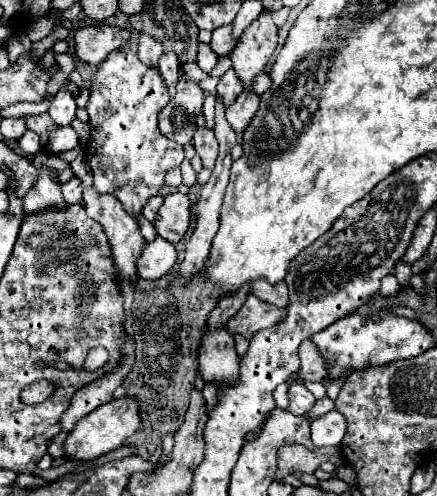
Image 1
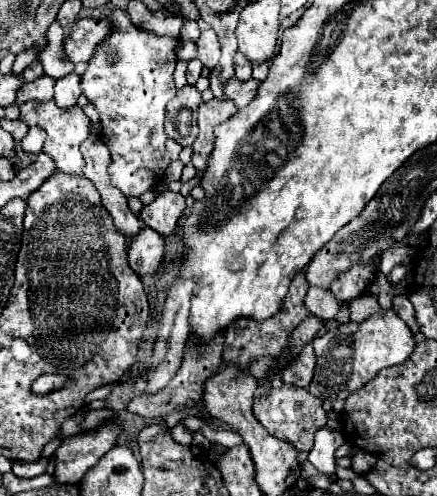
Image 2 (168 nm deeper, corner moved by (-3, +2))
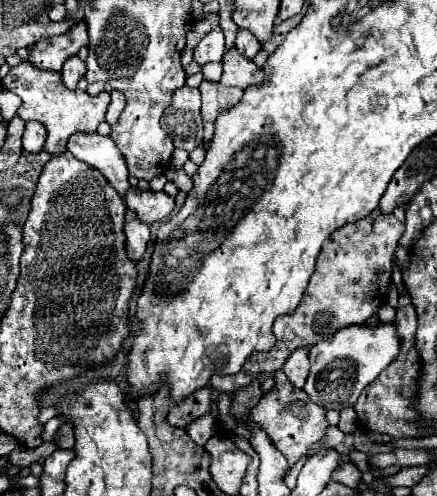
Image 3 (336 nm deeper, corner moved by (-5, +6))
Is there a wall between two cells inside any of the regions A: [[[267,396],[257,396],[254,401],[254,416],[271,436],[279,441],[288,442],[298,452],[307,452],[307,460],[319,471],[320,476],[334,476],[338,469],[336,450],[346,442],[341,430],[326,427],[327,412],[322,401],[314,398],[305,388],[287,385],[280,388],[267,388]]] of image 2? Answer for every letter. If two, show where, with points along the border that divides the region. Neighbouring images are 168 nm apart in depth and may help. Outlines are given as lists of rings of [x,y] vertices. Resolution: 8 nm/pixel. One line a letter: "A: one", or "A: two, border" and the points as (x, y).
A: two, border (325, 427), (321, 428), (314, 435), (313, 445), (308, 453)

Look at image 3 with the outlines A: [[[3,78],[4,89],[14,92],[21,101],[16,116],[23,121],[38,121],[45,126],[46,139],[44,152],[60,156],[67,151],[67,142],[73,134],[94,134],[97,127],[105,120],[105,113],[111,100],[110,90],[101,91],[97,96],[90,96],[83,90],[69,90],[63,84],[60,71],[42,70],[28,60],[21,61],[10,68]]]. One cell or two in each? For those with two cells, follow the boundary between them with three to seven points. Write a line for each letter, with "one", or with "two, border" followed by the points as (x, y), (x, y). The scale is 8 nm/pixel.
A: one

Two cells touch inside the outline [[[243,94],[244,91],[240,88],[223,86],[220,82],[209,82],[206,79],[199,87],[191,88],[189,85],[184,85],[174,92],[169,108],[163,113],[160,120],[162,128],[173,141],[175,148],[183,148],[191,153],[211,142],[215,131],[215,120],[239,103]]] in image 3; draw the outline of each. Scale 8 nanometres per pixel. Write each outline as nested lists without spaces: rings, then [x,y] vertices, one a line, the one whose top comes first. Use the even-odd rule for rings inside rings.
[[[206,79],[198,88],[202,100],[200,113],[204,126],[203,143],[206,146],[213,139],[217,117],[239,103],[244,91],[240,88],[223,86],[220,82],[209,82]]]
[[[184,85],[174,92],[172,102],[163,113],[160,122],[175,148],[183,148],[191,153],[198,147],[205,146],[201,105],[198,87],[191,88],[189,85]]]

